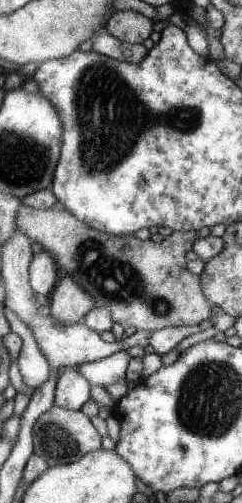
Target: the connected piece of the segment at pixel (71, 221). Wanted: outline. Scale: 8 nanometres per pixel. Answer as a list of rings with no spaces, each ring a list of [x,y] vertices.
[[[21,205],[17,212],[16,226],[19,226],[31,241],[42,246],[45,252],[57,264],[60,277],[71,276],[89,294],[95,298],[96,306],[103,306],[111,312],[115,323],[125,329],[157,331],[169,326],[183,327],[195,325],[210,318],[216,311],[215,305],[204,293],[201,276],[192,274],[187,268],[185,254],[193,249],[199,239],[197,231],[173,231],[161,242],[152,239],[139,240],[134,235],[113,236],[93,229],[72,213],[58,207],[35,209]]]

